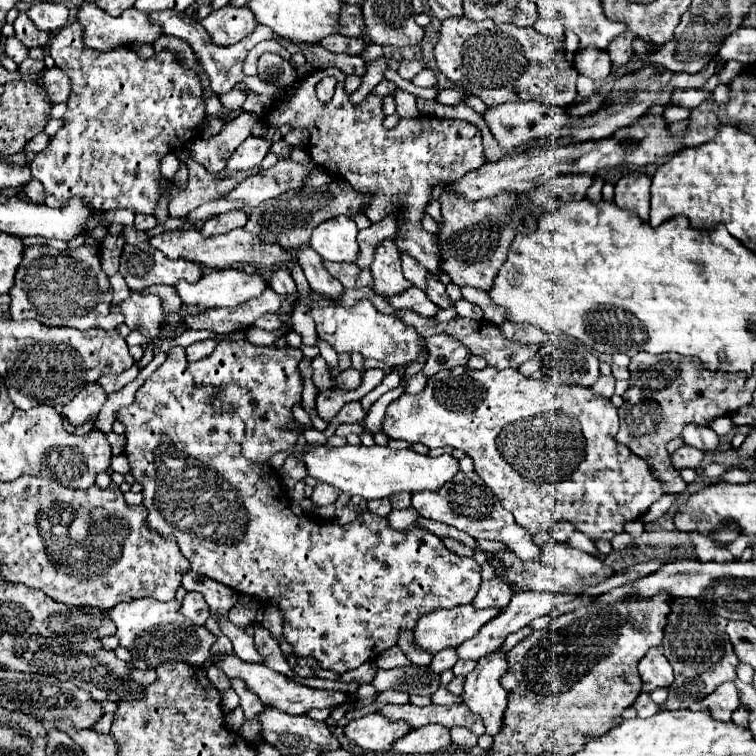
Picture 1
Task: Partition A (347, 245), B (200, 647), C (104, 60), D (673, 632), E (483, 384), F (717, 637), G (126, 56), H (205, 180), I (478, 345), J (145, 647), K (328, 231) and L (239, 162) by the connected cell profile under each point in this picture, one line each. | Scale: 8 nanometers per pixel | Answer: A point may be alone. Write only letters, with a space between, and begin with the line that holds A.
A K
B J
C G
D F
E
H
I
L

